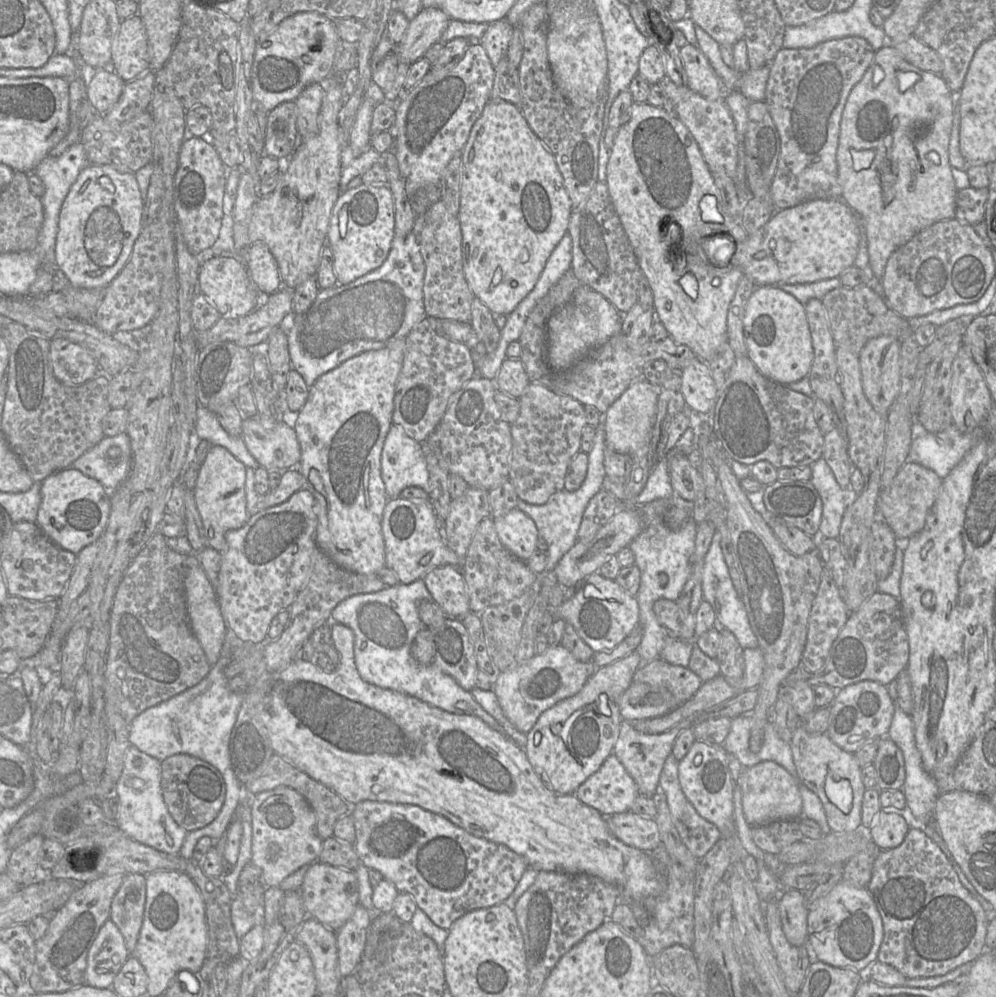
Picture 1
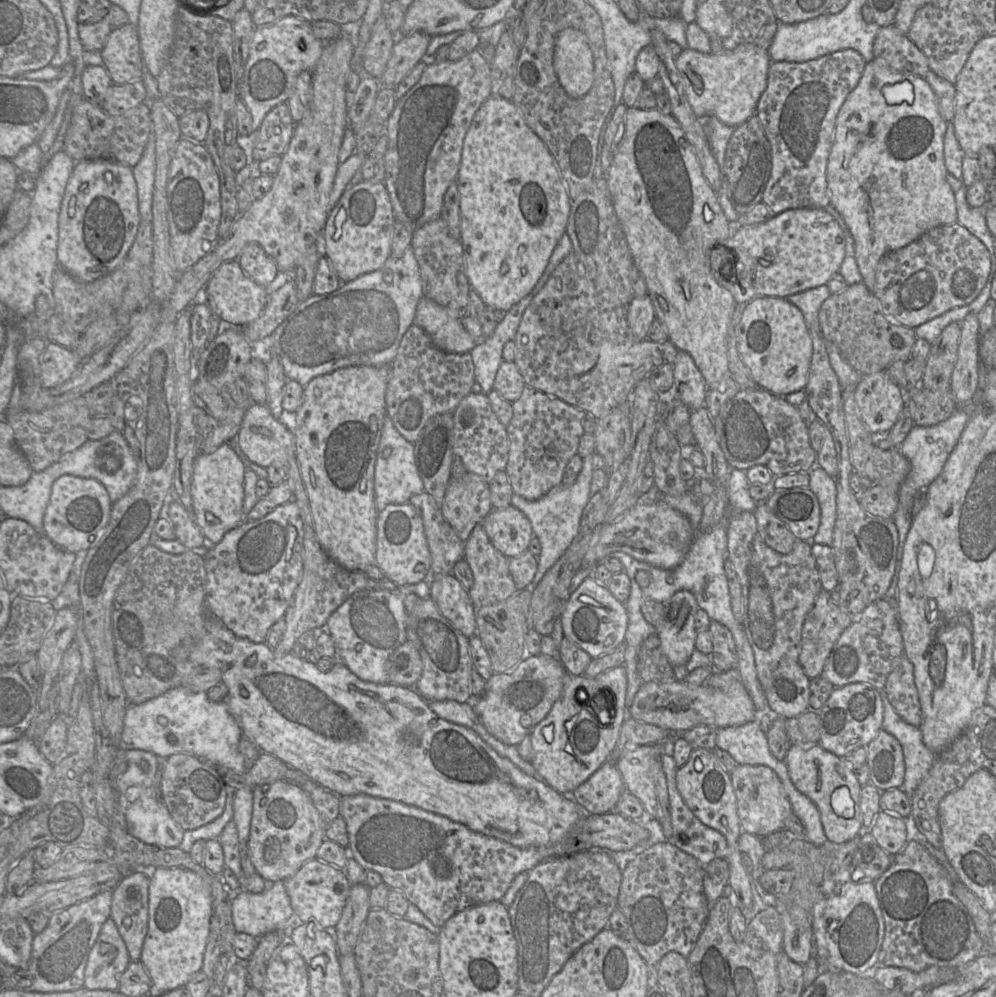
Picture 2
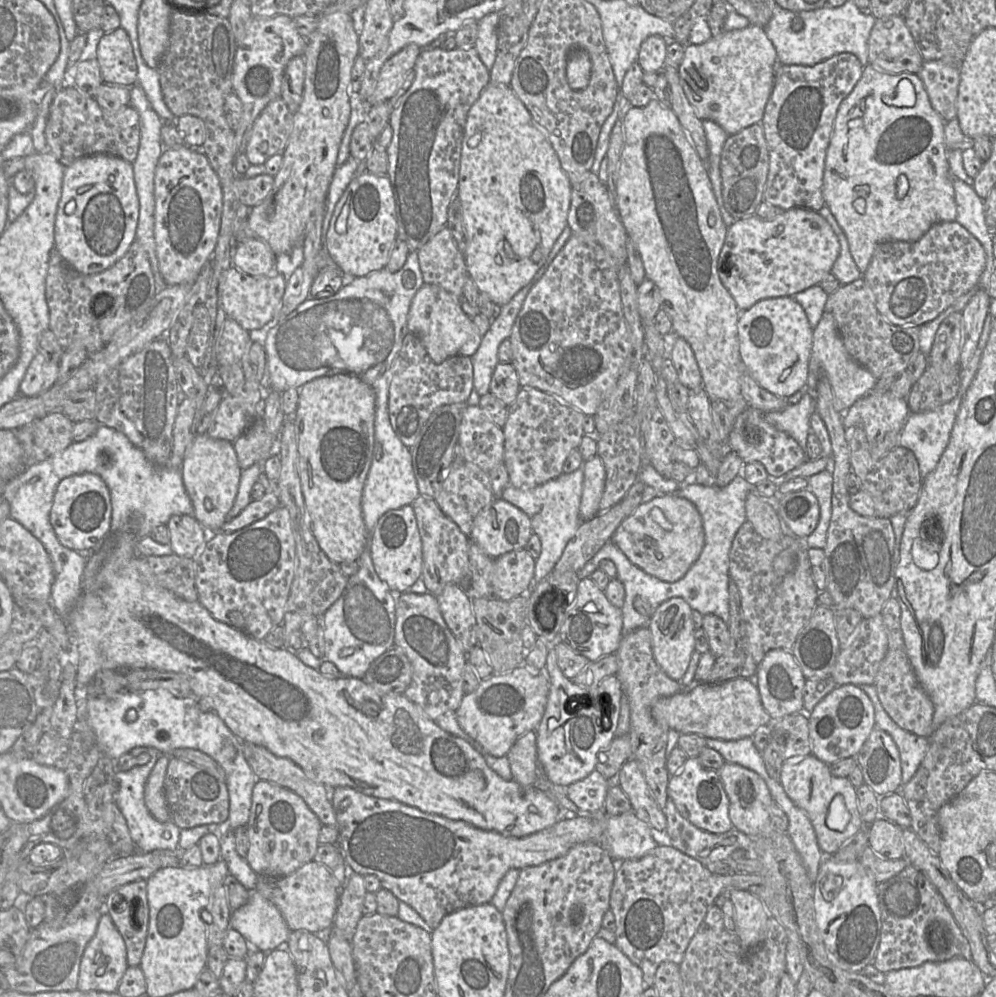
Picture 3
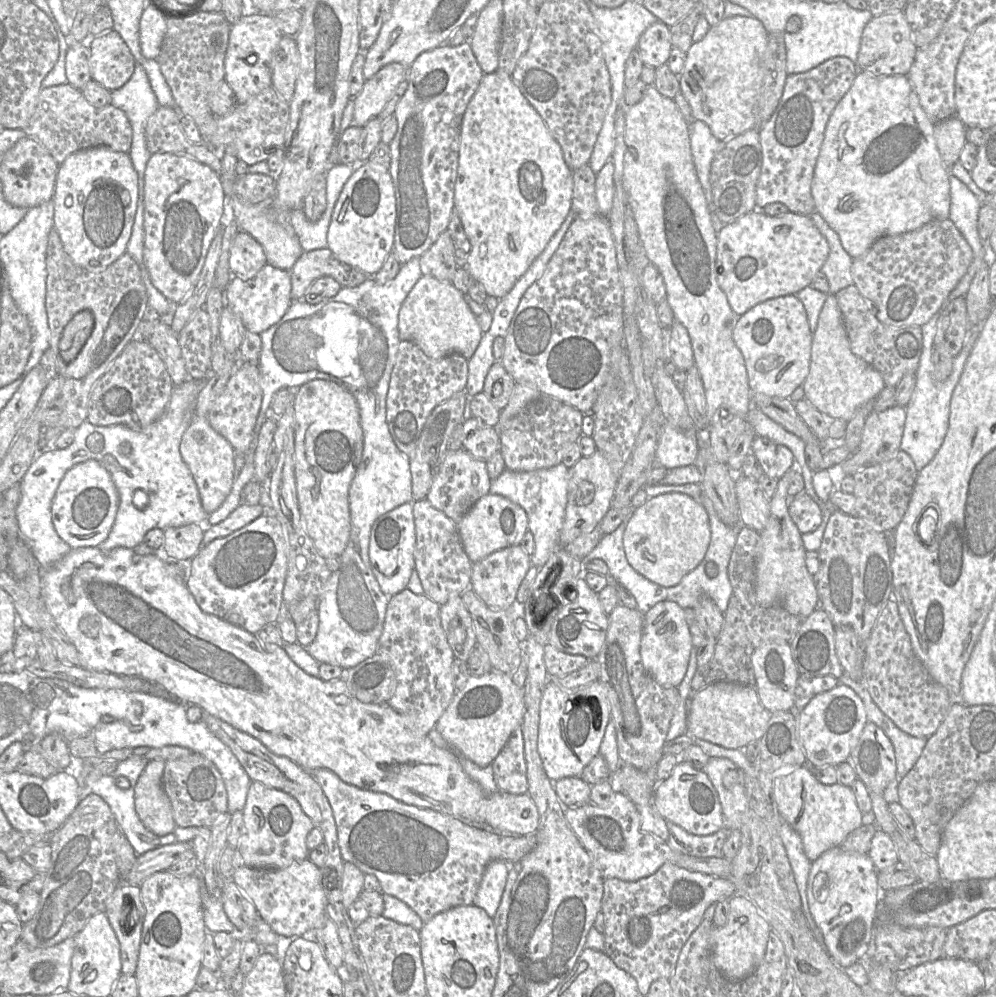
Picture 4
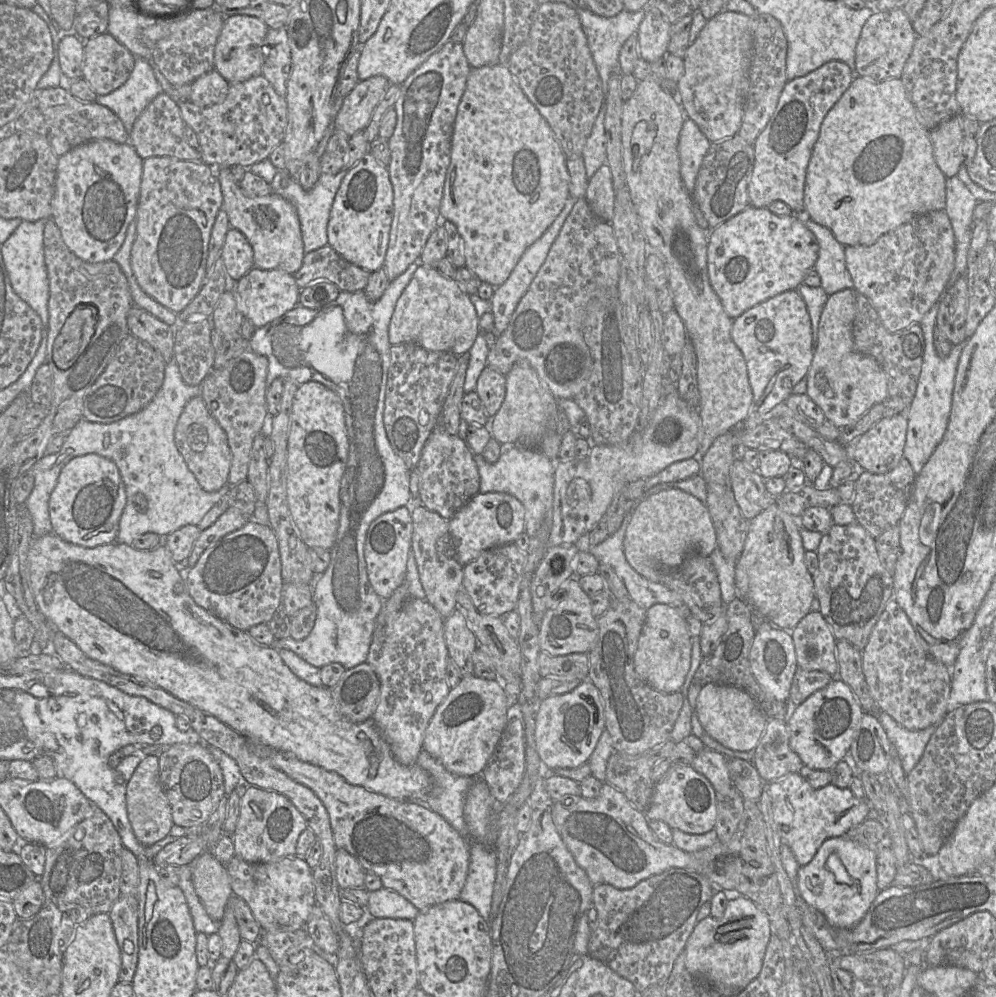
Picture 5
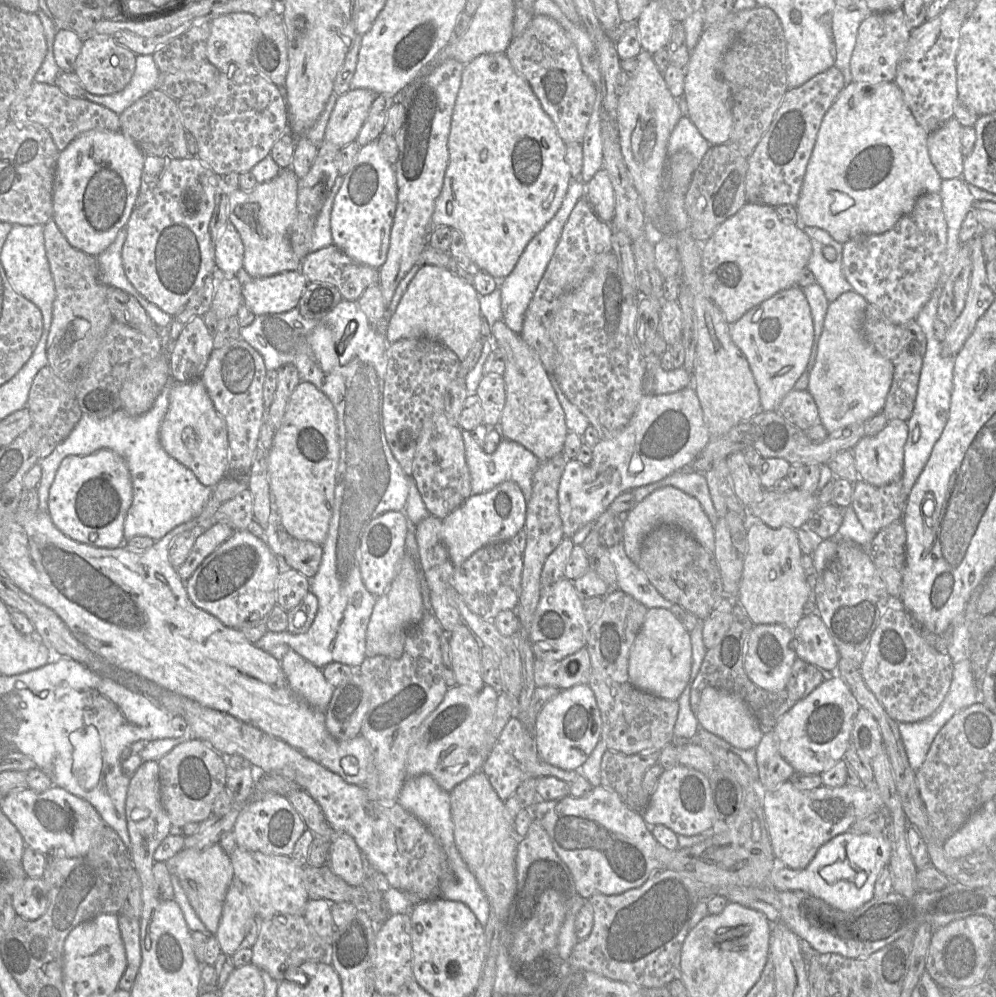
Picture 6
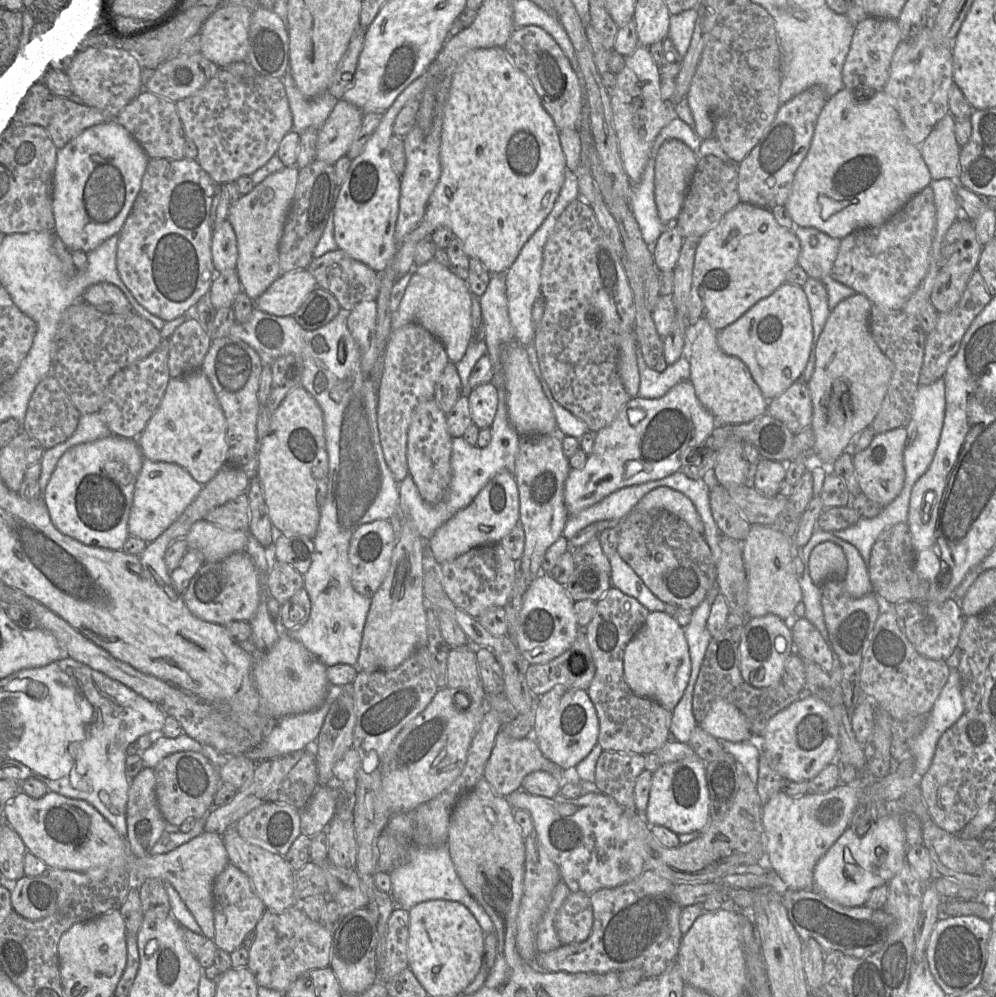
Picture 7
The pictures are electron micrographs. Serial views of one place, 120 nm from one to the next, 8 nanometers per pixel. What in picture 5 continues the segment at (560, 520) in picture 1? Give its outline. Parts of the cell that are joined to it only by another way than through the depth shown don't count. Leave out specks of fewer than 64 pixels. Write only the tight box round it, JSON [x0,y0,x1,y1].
[473,445,556,545]

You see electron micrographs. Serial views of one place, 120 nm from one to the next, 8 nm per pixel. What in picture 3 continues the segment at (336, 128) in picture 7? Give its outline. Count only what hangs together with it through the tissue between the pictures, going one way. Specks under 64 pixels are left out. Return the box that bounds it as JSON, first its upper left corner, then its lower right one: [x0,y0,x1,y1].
[368,44,422,105]

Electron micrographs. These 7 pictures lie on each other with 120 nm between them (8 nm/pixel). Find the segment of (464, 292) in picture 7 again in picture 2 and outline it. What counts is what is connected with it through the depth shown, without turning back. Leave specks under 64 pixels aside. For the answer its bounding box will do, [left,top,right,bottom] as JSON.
[414,296,477,353]

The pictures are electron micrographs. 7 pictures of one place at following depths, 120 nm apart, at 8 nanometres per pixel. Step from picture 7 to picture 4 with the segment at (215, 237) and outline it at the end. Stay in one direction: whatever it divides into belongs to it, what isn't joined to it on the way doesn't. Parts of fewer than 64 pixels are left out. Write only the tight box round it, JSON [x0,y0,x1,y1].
[229,231,267,280]

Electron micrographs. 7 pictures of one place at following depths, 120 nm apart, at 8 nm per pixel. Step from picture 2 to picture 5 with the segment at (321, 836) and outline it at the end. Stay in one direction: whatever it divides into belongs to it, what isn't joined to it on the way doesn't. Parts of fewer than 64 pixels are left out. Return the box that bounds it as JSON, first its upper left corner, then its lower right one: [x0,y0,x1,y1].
[233,786,307,863]

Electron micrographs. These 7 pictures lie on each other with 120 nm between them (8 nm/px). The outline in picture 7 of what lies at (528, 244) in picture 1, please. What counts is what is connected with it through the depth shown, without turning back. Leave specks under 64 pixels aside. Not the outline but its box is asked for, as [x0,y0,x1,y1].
[394,47,567,278]

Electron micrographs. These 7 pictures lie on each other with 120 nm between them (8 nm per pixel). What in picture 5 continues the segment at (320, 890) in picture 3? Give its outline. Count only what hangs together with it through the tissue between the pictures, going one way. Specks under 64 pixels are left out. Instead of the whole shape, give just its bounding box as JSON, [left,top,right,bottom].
[226,856,316,932]

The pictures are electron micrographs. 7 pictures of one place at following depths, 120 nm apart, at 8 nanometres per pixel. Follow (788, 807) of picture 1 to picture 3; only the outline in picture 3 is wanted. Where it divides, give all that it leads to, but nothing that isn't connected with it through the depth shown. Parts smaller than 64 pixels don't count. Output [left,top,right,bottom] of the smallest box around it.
[717,762,774,836]

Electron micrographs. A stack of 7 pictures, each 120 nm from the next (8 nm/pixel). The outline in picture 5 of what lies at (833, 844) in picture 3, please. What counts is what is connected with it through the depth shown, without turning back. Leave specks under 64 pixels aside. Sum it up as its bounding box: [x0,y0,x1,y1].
[767,772,871,866]

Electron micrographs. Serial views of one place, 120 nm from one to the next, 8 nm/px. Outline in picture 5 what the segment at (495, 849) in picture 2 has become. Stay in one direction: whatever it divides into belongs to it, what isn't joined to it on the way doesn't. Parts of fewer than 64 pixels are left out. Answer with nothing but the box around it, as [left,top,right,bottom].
[248,739,470,911]

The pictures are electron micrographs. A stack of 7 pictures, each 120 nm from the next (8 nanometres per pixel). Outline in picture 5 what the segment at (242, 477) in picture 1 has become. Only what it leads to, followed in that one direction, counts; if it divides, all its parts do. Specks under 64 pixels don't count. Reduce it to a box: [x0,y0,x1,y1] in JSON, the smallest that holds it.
[174,395,232,492]

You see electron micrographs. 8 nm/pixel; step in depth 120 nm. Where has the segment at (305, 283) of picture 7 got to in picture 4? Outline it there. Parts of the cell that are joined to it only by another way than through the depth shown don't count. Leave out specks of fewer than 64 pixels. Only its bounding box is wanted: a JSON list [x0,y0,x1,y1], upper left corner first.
[224,264,292,334]

